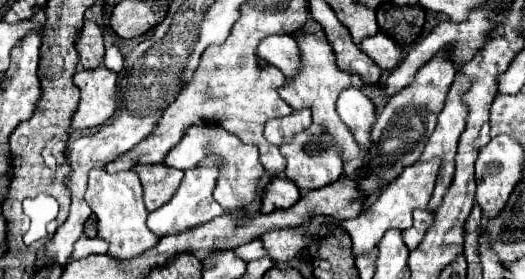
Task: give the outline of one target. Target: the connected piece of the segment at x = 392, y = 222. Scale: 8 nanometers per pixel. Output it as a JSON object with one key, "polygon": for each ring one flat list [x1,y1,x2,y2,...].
{"polygon":[[430,160,424,164,412,164,410,168,404,168,398,180,394,184,388,184,388,188,382,192,382,196,366,208,358,218,346,220,346,222,334,222,336,226,342,226,350,238,352,238,352,252,354,256,362,256,362,252,370,252,378,244,378,240,384,236,388,230,408,230,412,226,412,210,416,208,426,208,430,202,430,196,434,192,436,184,436,174,440,168,440,160]]}

